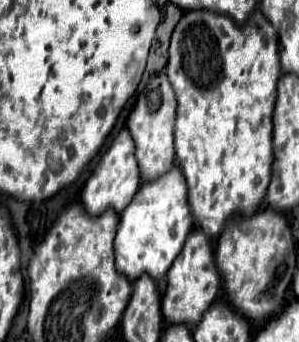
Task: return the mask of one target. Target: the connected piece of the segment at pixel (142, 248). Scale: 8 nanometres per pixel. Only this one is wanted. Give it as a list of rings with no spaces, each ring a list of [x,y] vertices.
[[[172,167],[168,175],[140,185],[138,193],[120,215],[118,233],[114,239],[116,271],[130,281],[136,281],[142,275],[150,275],[152,279],[166,277],[190,231],[192,215],[188,211],[188,197],[184,195],[184,175],[180,175],[178,167]]]

